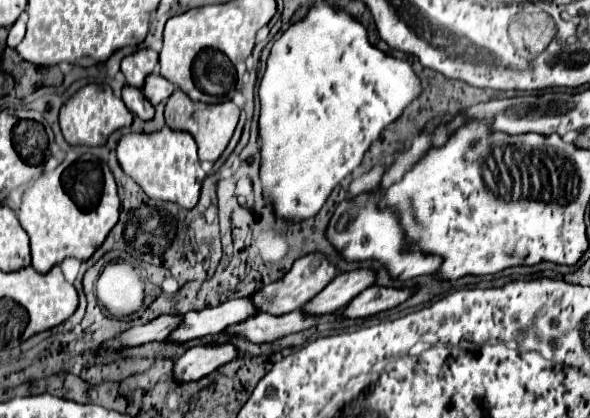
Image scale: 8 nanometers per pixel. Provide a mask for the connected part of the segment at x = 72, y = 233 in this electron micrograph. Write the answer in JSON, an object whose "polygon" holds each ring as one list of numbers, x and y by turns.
{"polygon":[[82,153,68,157,54,171,42,173,22,195,18,221,30,237,32,267,48,273,66,257,86,261,104,243,110,229,118,223,120,199,108,165,94,155]]}

